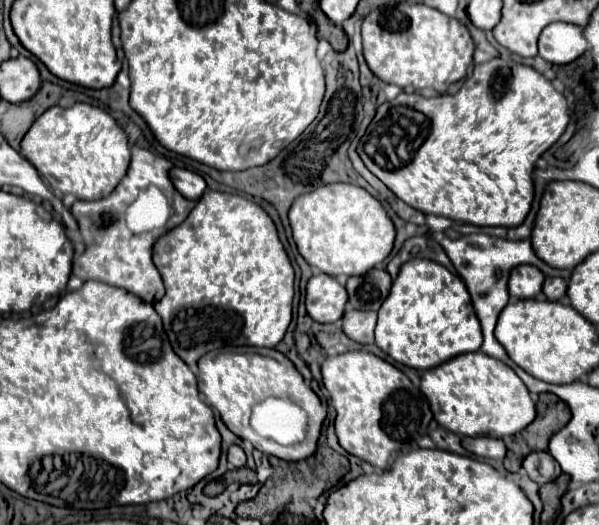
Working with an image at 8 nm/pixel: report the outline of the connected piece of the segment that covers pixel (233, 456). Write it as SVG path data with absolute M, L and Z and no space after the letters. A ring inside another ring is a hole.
M230 446L228 448L228 462L234 466L234 468L242 468L246 466L246 454L240 446Z

